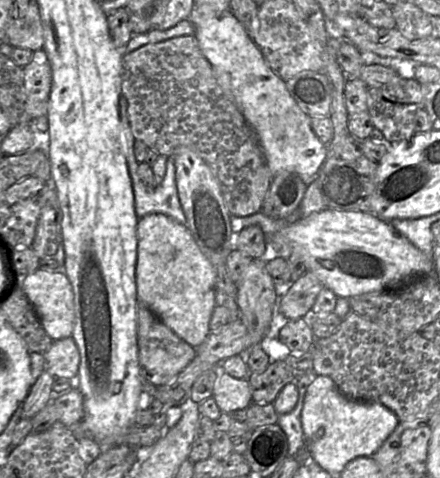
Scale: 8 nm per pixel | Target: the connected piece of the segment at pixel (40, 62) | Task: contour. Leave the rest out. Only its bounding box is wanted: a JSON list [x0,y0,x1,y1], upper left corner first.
[23,50,52,119]

